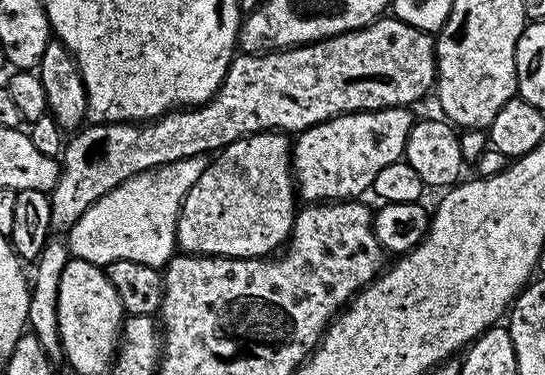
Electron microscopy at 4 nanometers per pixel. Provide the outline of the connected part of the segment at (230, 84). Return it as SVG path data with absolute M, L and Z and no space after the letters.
M382 17L354 31L339 33L317 43L302 43L284 51L234 54L231 65L208 103L192 109L174 109L159 119L142 123L90 122L68 136L60 156L61 176L48 192L51 205L50 228L57 233L68 232L79 217L111 189L115 189L132 175L141 175L175 161L196 155L208 156L236 139L260 131L300 133L308 127L333 119L336 115L350 115L352 111L378 111L388 107L409 107L434 90L437 81L437 48L430 32L420 31L396 17Z

